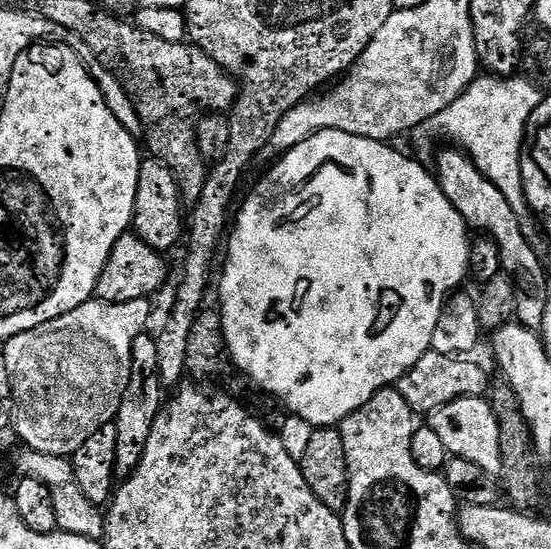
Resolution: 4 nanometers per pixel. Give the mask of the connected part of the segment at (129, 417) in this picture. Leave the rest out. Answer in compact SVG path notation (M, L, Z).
M143 333L133 340L133 356L131 357L131 375L129 388L125 388L125 396L121 396L121 408L117 408L117 416L113 425L117 428L117 460L115 472L120 479L128 478L141 464L141 456L145 456L145 444L149 444L149 432L153 432L155 417L164 405L165 387L159 378L157 364L157 344L150 333Z

